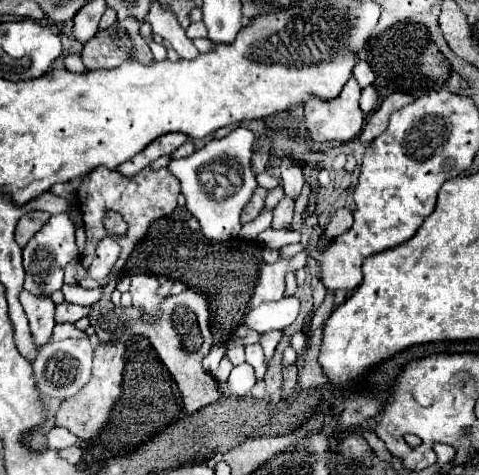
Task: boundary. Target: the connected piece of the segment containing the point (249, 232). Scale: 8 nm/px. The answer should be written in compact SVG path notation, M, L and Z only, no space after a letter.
M263 209L259 217L241 227L239 236L243 239L257 239L260 233L271 227L271 217L273 217L273 211Z

